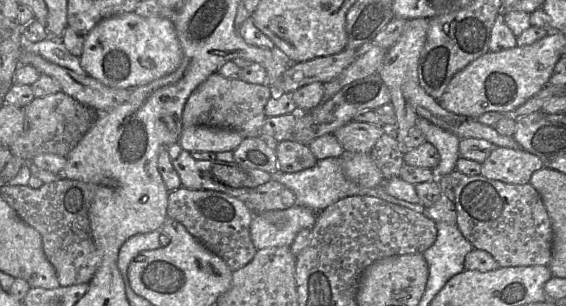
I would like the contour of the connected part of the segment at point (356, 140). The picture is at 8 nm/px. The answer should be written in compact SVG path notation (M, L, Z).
M351 121L334 131L333 135L345 152L370 153L386 128L364 122Z

